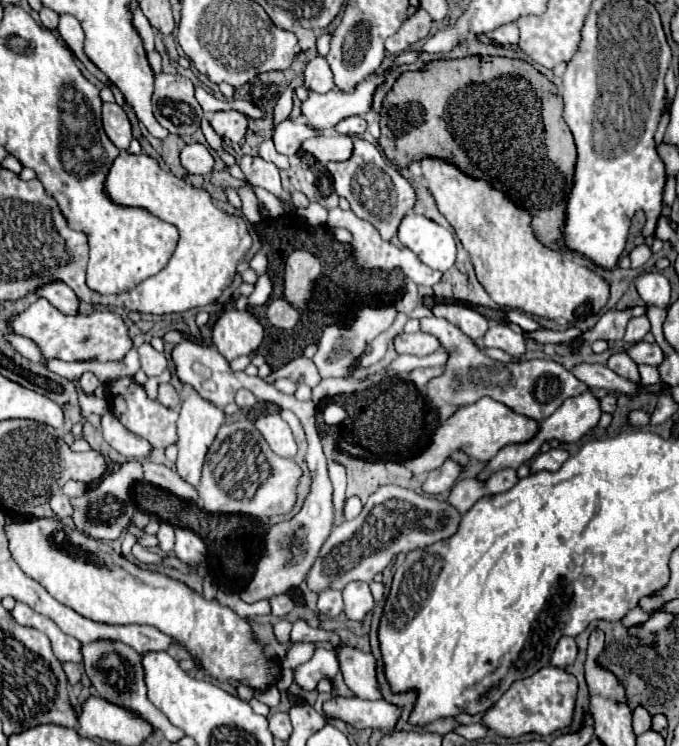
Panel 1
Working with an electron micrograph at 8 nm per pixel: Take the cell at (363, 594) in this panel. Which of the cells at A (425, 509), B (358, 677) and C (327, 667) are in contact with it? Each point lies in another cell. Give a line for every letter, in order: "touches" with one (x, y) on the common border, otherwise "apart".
A: touches (360, 580)
B: apart
C: apart

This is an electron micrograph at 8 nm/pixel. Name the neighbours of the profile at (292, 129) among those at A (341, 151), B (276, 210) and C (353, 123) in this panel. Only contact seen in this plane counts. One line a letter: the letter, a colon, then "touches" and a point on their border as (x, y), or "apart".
A: touches (308, 138)
B: apart
C: apart

